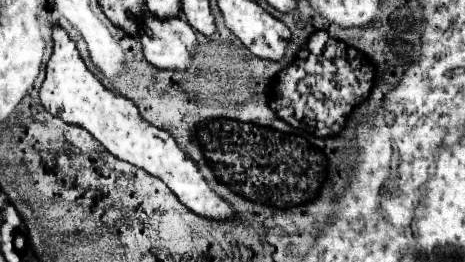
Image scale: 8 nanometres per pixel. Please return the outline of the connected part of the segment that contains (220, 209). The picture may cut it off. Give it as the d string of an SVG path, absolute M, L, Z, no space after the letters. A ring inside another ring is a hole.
M52 25L52 41L54 51L46 65L46 79L38 93L40 103L48 113L58 115L68 125L80 125L82 129L92 133L92 137L96 137L96 141L100 141L100 145L114 157L128 161L162 179L190 211L210 219L232 219L234 213L230 205L210 189L198 167L188 157L184 157L176 141L166 131L144 121L132 101L108 91L92 75L92 71L88 71L74 41L62 27Z

